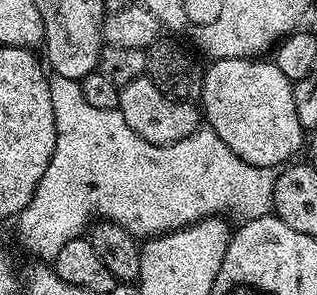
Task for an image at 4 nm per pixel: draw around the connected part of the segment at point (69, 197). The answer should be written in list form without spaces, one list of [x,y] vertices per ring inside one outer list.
[[[53,75],[49,79],[49,88],[51,105],[55,109],[55,149],[31,201],[16,220],[17,235],[22,245],[31,254],[38,255],[41,258],[38,260],[51,261],[59,249],[67,245],[67,241],[82,238],[91,220],[117,223],[134,237],[152,237],[189,227],[200,219],[234,215],[237,221],[244,221],[272,212],[278,172],[274,168],[256,167],[240,159],[227,149],[227,145],[223,145],[209,126],[202,126],[183,141],[164,145],[152,143],[139,137],[139,133],[123,121],[120,109],[95,109],[81,92],[78,80]]]

